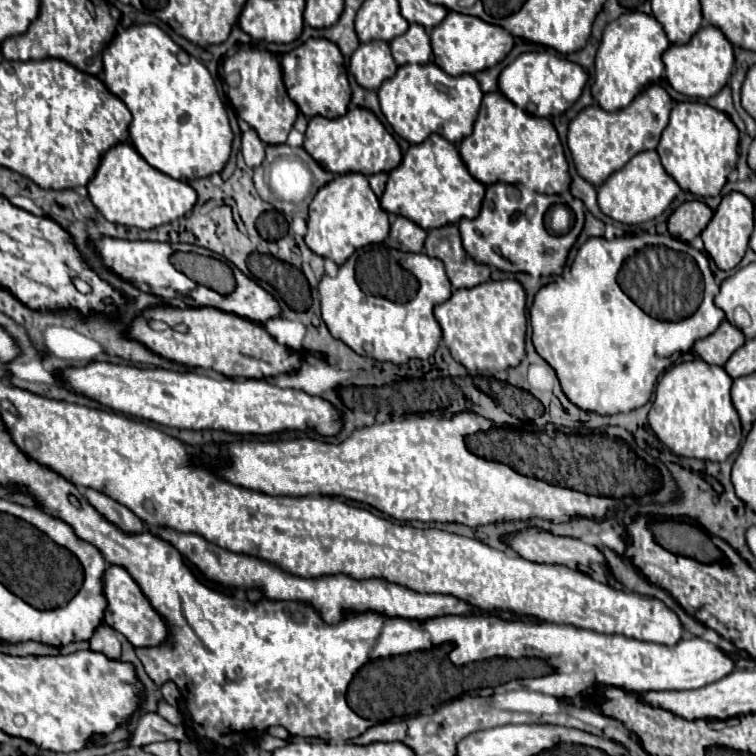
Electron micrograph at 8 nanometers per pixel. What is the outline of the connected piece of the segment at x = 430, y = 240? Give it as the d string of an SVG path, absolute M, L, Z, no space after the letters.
M458 225L430 229L424 245L426 255L444 263L452 287L474 287L490 281L490 265L476 263L462 247Z

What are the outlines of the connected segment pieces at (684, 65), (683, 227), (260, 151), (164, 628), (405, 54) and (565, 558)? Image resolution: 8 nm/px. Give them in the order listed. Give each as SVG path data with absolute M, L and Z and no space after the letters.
M704 25L698 33L692 35L688 43L670 45L668 51L662 55L662 61L666 67L666 79L678 93L696 99L708 99L728 83L734 65L734 53L732 43L718 27Z
M702 201L682 203L668 219L668 233L676 239L690 243L712 219L712 209Z
M246 129L242 133L242 155L248 167L258 167L264 161L264 149L266 145L260 141L254 129Z
M112 565L104 573L104 595L108 599L108 607L104 611L104 623L122 633L134 647L158 647L168 637L168 623L162 615L150 605L148 597L142 593L138 583L130 577L124 567Z
M412 23L406 33L402 33L400 37L394 37L390 41L390 49L392 49L394 61L398 65L428 63L432 59L430 37L428 37L426 29L418 23Z
M528 529L524 533L516 533L512 537L506 537L506 543L508 543L508 547L512 551L516 551L518 555L522 555L528 561L544 563L544 565L564 565L564 567L580 571L580 573L584 573L584 575L588 575L588 577L592 577L592 579L596 579L600 583L606 583L606 585L610 585L614 589L624 589L624 585L610 575L610 567L608 567L608 561L604 557L604 553L598 551L596 547L592 547L592 545L586 545L580 539L554 537L554 535L538 531L538 529Z

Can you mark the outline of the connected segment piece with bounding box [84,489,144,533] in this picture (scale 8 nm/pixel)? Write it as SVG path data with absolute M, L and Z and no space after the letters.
M84 489L84 495L96 511L100 511L108 521L112 521L122 531L126 531L126 533L142 533L144 531L144 523L130 509L126 509L112 497L108 497L100 491L94 491L94 489Z

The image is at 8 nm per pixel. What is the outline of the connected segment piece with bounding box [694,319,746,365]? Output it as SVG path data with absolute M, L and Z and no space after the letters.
M726 319L720 323L720 327L704 337L704 339L698 339L694 343L694 351L706 361L706 363L712 363L712 365L724 365L730 355L746 341L744 333L734 327L732 323L728 323Z

